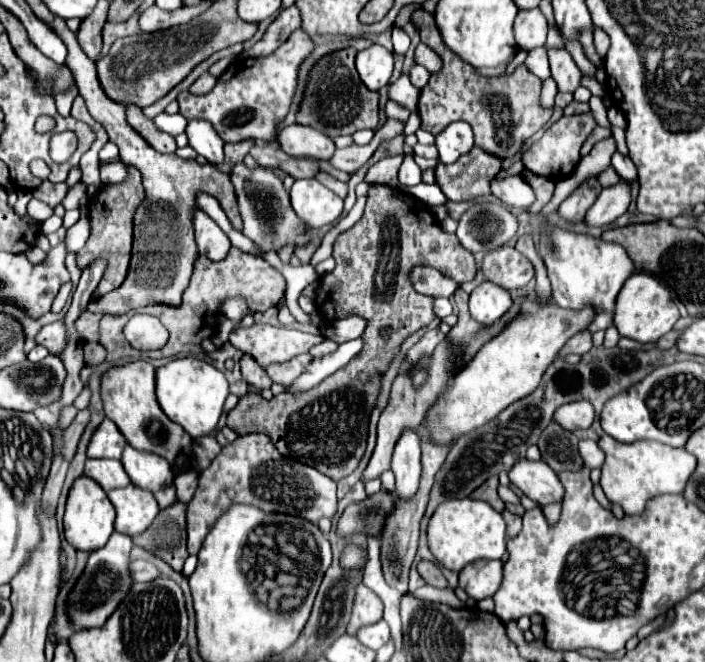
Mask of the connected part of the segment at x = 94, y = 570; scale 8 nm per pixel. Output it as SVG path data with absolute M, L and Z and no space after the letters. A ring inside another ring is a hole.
M115 531L105 547L89 555L83 575L77 579L75 587L67 597L67 617L75 631L103 627L105 621L113 615L113 611L119 607L119 603L127 597L127 593L133 587L131 569L129 569L131 549L133 549L133 539Z

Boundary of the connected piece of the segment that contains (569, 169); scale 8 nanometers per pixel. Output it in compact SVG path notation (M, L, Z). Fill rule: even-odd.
M589 111L589 113L581 113L581 115L561 117L557 123L553 123L553 125L545 131L545 135L543 135L539 141L535 141L535 143L523 153L521 161L523 161L525 169L531 171L531 173L535 173L535 175L543 175L543 177L547 177L547 179L551 179L551 181L567 179L567 177L575 171L575 167L577 167L577 163L579 163L579 159L581 159L579 149L581 149L583 141L591 135L591 131L593 131L595 127L597 127L597 121L593 119L593 113L591 113L591 111Z

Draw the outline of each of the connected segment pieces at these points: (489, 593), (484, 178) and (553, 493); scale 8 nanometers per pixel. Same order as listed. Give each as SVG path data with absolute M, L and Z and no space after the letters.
M475 561L469 563L459 573L459 587L465 589L469 597L481 601L493 597L503 581L503 563L501 561Z
M473 147L455 163L435 167L435 181L449 201L471 201L491 195L491 181L501 171L501 159Z
M521 459L509 471L511 483L515 483L529 499L539 503L541 507L549 503L563 503L565 489L557 477L557 473L547 467L545 461L529 461Z

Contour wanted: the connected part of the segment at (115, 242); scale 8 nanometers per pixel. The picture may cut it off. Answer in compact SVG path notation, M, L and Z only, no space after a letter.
M129 167L127 183L119 185L103 185L103 191L95 195L95 199L89 199L89 217L91 217L91 237L87 239L85 247L77 253L79 267L87 267L95 261L95 257L107 257L109 265L107 271L95 289L95 295L101 297L113 289L117 289L129 271L131 261L131 245L133 245L133 215L135 209L145 201L145 189L141 185L141 175L135 167Z

